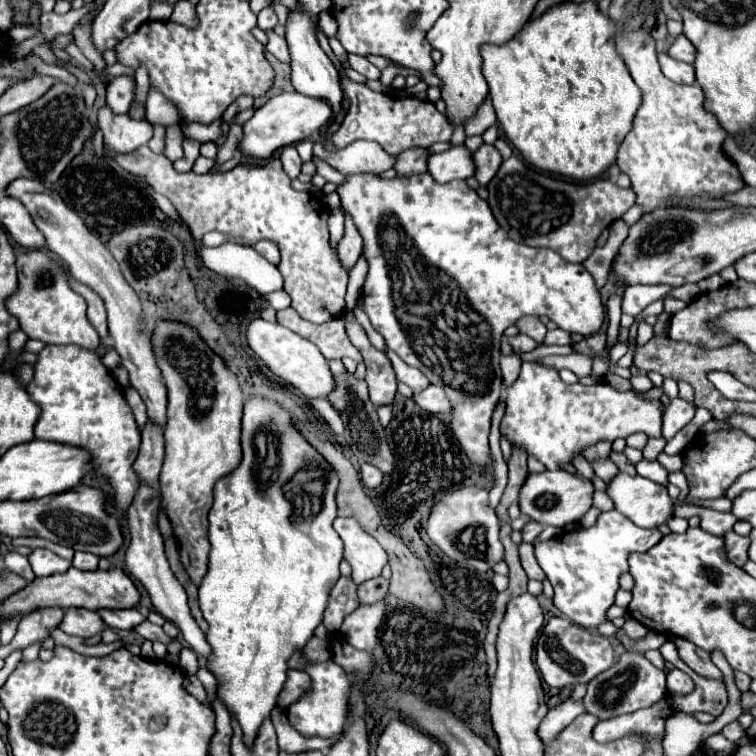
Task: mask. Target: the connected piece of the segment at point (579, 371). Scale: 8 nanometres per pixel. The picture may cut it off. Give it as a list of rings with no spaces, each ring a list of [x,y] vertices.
[[[570,354],[570,356],[544,356],[544,358],[538,358],[536,362],[540,362],[540,366],[546,366],[546,368],[554,368],[554,370],[562,370],[562,368],[568,368],[570,372],[574,372],[576,376],[588,376],[590,374],[590,366],[592,366],[592,360],[584,354]]]

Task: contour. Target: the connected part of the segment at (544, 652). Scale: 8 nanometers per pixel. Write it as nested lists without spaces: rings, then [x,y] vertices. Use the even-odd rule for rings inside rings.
[[[550,618],[542,628],[542,634],[536,644],[536,666],[548,686],[562,688],[566,684],[590,682],[602,670],[610,668],[614,662],[614,650],[606,636],[590,630],[582,630],[582,626],[570,622],[568,618]]]

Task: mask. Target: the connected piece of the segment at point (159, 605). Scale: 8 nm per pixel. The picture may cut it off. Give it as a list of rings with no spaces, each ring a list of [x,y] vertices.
[[[142,484],[138,494],[136,494],[136,498],[134,498],[134,502],[132,502],[132,506],[130,506],[130,510],[128,510],[128,526],[130,526],[130,538],[132,540],[130,540],[130,546],[126,550],[126,568],[146,588],[156,612],[160,612],[166,620],[174,622],[180,628],[184,640],[192,646],[192,650],[200,658],[208,660],[210,654],[212,654],[212,646],[208,644],[206,634],[200,630],[200,626],[194,620],[194,616],[190,614],[186,590],[174,578],[174,574],[172,574],[172,570],[168,566],[168,560],[164,556],[162,536],[158,532],[158,504],[160,504],[158,494],[150,486]]]

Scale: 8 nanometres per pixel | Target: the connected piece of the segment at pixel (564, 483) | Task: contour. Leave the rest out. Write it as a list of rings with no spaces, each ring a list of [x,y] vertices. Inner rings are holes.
[[[544,470],[540,474],[530,474],[526,478],[520,490],[520,510],[534,522],[564,528],[568,524],[580,522],[580,518],[590,510],[592,494],[594,494],[592,482],[586,482],[586,478],[582,478],[580,474],[570,474],[566,470],[554,470],[554,472]]]

